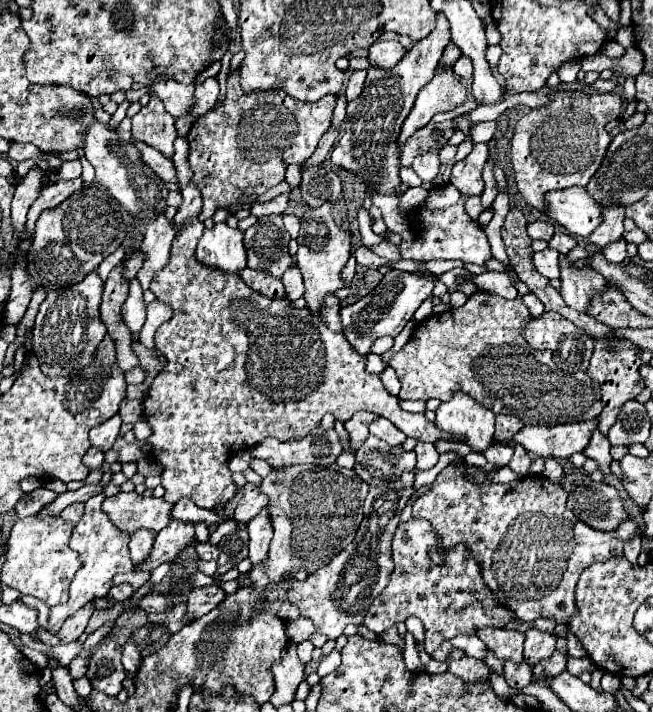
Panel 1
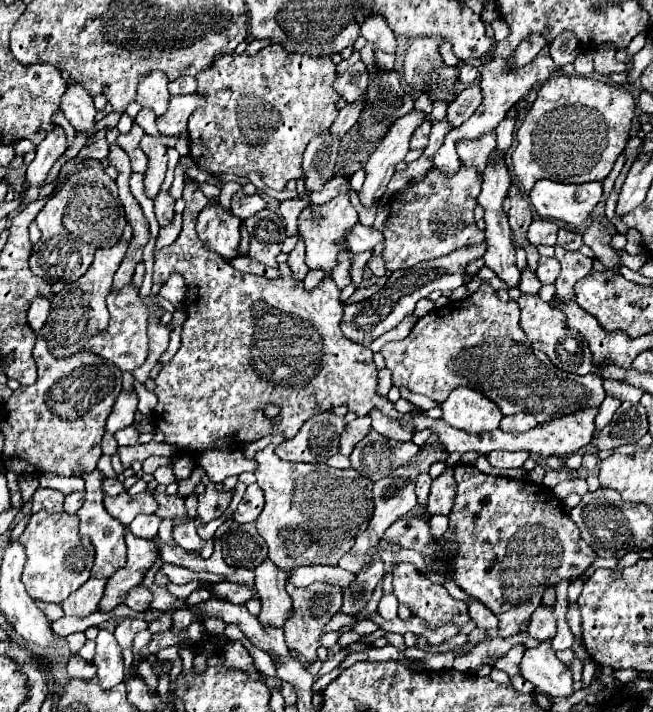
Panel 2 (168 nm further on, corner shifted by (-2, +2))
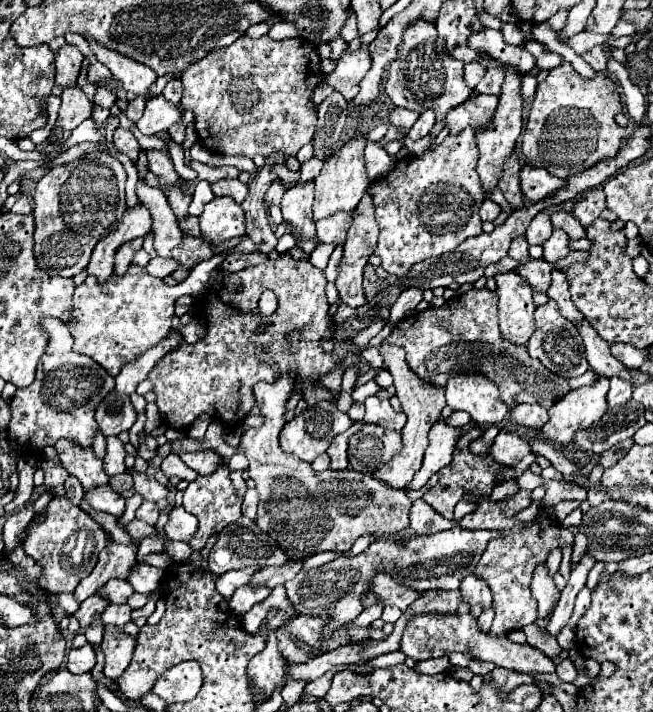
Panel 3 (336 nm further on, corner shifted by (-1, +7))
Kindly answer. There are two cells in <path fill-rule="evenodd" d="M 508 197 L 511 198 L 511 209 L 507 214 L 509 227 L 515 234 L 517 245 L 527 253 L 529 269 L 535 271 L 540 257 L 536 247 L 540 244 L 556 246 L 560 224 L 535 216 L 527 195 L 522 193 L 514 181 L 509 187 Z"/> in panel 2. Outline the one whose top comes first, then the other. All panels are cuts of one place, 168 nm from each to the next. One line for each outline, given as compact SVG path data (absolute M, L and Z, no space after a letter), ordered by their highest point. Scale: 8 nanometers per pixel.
M512 182L509 187L508 197L511 198L511 209L507 214L509 227L515 234L517 245L527 253L526 261L529 269L535 271L538 266L540 254L537 252L536 246L533 246L527 239L529 225L532 224L535 213L532 205L530 205L530 201L527 199L527 195L522 193L520 187L518 187L518 183Z
M535 216L529 225L527 239L533 246L556 246L558 227L560 224Z

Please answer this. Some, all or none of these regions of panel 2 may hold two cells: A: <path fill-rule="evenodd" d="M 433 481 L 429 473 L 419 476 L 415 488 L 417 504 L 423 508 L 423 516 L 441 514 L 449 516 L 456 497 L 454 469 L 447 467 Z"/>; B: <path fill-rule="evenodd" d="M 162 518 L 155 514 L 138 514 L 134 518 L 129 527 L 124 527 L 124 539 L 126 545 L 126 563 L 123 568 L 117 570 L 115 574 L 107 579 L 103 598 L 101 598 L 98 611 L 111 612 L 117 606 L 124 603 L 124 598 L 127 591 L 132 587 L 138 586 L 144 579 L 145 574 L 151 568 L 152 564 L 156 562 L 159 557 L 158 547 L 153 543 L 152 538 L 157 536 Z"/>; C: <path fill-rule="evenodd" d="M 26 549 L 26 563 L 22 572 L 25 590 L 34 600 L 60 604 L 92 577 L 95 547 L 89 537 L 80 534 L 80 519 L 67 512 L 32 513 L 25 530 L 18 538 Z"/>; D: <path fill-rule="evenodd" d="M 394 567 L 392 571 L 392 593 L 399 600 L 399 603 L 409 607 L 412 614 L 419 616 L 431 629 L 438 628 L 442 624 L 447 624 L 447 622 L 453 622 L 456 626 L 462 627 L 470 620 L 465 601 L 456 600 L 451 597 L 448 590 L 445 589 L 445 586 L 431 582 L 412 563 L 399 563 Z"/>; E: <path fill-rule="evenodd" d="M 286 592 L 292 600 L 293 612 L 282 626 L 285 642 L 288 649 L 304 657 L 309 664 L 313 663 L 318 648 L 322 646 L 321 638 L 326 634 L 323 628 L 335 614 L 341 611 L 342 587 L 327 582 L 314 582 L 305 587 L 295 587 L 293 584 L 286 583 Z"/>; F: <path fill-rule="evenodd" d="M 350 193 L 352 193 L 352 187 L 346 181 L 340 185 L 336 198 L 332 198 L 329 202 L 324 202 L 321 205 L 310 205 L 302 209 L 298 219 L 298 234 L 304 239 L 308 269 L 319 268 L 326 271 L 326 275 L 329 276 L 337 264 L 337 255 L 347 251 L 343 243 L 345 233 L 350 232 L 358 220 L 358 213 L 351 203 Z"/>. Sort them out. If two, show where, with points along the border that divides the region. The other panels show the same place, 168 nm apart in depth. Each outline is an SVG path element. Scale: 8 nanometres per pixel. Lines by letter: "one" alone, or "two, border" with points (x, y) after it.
A: two, border (432, 481), (426, 501), (426, 515)
B: two, border (129, 527), (129, 530), (135, 536), (151, 539)
C: one
D: one
E: one
F: one

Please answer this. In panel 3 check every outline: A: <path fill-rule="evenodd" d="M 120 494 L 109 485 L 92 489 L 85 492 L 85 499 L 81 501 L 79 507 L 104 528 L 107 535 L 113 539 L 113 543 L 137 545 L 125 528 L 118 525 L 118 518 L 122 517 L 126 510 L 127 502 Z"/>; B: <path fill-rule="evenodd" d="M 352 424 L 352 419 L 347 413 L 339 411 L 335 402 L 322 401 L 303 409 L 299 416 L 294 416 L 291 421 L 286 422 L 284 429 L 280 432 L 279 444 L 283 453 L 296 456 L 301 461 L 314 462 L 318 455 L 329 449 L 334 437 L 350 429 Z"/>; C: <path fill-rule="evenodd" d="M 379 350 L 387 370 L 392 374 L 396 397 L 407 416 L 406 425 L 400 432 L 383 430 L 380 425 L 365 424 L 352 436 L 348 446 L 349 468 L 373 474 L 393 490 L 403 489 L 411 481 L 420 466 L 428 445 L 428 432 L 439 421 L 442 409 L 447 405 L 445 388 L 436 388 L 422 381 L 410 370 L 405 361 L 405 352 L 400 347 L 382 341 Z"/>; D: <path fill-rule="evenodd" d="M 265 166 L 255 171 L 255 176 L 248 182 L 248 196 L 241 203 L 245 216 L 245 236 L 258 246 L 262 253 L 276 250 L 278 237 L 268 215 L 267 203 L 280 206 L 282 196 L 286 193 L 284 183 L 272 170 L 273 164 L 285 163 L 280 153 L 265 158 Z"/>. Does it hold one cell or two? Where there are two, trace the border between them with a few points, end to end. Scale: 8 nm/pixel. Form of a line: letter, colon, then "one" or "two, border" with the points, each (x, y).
A: two, border (85, 499), (93, 509), (108, 512), (117, 518)
B: one
C: two, border (399, 432), (402, 442), (401, 450), (372, 473)
D: two, border (277, 178), (264, 193), (266, 203)

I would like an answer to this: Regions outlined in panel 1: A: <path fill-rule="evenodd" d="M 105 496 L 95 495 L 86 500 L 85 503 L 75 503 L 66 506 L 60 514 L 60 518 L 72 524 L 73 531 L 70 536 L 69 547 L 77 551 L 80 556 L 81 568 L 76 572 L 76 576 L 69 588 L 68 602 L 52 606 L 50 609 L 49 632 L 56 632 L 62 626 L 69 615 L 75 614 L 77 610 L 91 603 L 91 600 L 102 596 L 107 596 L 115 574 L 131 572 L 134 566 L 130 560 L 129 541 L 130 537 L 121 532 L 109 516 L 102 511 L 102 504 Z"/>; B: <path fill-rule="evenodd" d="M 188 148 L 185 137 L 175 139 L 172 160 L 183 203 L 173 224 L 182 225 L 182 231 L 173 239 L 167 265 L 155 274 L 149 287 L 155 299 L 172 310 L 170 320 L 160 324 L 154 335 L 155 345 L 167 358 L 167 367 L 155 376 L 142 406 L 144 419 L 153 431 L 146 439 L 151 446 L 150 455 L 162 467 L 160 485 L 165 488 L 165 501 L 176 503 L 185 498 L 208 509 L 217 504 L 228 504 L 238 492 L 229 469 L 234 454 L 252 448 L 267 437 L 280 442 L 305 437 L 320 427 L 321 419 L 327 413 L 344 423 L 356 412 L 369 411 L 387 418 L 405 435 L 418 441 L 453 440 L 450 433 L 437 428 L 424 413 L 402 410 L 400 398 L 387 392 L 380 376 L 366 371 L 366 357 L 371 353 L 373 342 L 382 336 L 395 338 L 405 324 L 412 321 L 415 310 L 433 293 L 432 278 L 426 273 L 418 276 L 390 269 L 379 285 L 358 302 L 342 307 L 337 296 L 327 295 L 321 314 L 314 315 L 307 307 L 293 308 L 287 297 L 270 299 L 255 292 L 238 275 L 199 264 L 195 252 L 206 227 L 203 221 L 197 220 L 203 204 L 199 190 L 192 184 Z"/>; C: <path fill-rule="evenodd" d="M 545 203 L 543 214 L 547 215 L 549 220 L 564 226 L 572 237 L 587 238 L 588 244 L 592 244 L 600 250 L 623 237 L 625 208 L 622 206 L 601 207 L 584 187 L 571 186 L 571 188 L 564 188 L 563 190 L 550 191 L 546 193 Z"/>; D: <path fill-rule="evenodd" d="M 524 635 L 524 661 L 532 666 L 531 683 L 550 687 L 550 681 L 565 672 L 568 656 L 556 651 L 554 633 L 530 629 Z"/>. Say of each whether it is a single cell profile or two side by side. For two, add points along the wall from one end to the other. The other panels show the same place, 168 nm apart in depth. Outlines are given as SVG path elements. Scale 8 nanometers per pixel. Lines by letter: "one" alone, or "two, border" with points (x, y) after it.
A: two, border (84, 503), (80, 519), (74, 527)
B: two, border (342, 307), (339, 310), (342, 334), (346, 341), (360, 355), (365, 357)
C: two, border (604, 208), (600, 224), (587, 238)
D: two, border (555, 649), (551, 655), (532, 667)

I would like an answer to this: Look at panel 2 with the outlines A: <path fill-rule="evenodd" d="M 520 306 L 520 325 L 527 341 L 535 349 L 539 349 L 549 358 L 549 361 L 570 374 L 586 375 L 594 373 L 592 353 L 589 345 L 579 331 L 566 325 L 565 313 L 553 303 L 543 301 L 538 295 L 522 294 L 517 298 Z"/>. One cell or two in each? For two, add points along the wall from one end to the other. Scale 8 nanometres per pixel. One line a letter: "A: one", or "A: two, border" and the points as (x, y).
A: one

